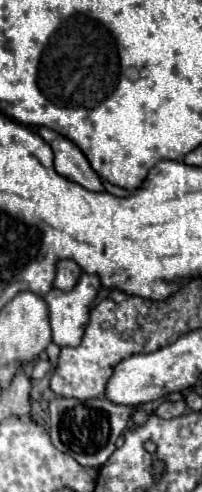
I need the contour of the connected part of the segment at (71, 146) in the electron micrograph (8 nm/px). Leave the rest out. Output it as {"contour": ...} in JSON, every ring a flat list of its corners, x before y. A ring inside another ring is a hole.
{"contour":[[40,126,36,134,54,150,54,166,60,176,84,186,86,190,96,190,96,192,104,190,100,176,92,170,82,150,74,142,70,142,68,138,46,126]]}

